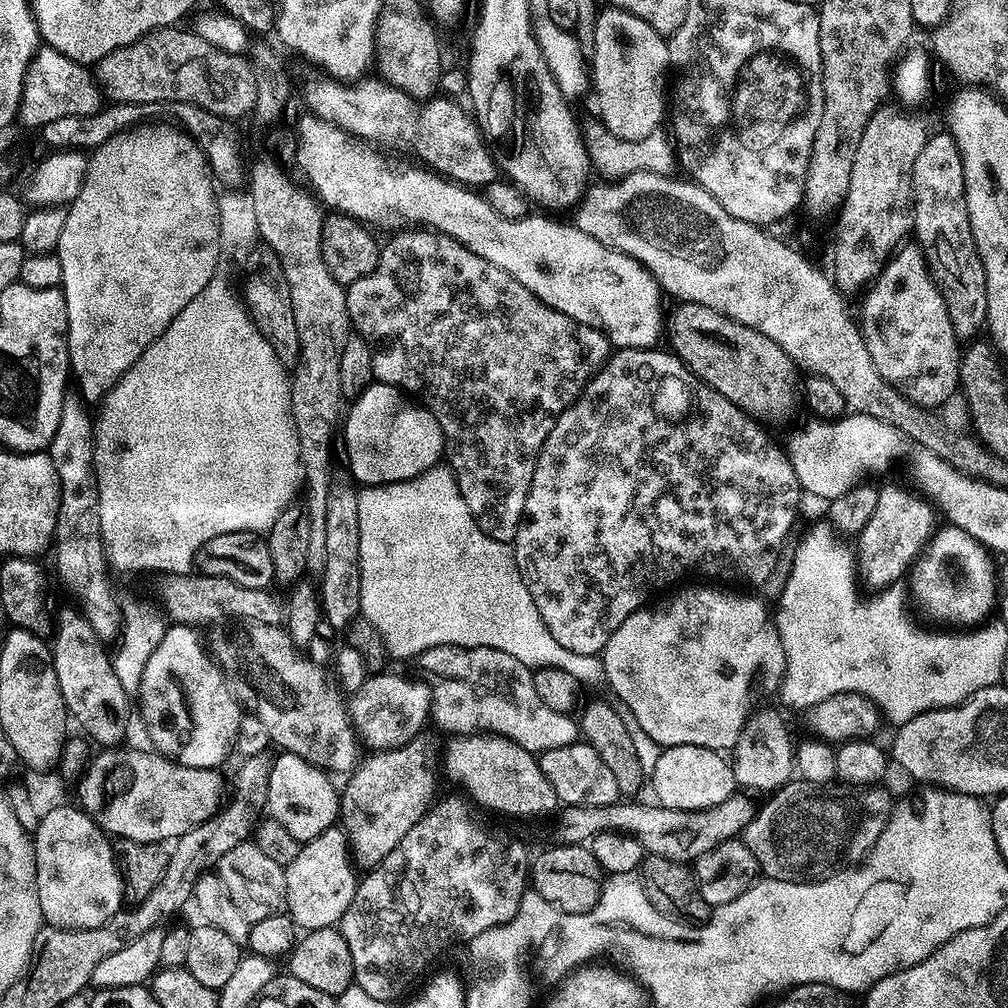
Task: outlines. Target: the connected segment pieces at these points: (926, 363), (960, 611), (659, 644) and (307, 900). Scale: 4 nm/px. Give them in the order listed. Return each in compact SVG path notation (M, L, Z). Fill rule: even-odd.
M911 247L897 248L867 289L862 331L878 374L919 408L936 410L955 392L957 395L962 344L950 326L946 302L932 281L923 252Z
M951 526L933 531L923 551L916 557L911 569L912 596L916 604L932 620L948 626L980 626L993 615L998 604L998 568L990 555L989 549L979 544L970 534Z
M716 586L708 587L712 588L684 588L661 604L653 603L651 606L638 609L634 614L630 614L630 618L626 618L626 622L622 622L622 626L618 626L618 630L614 630L614 634L610 634L602 653L606 684L612 687L613 694L624 703L623 707L627 712L638 718L638 726L642 726L642 730L646 730L646 734L650 734L650 738L654 738L654 742L664 748L689 744L703 748L730 750L736 745L738 734L753 711L752 699L755 698L756 691L759 688L779 689L780 682L784 679L786 658L782 650L782 642L776 629L775 619L764 609L763 602L755 600L752 596L735 596L732 592L719 592L716 589L719 587Z
M336 826L327 828L325 832L318 834L318 838L303 841L298 854L284 868L282 896L286 901L287 915L291 916L293 924L300 930L339 925L342 914L346 912L354 898L357 883L358 874L352 867L348 843L344 838L343 831Z

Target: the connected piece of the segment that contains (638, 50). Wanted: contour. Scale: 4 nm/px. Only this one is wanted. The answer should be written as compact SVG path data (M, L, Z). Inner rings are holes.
M611 6L605 7L604 12L601 11L596 18L596 29L594 30L595 43L594 52L590 57L590 80L594 85L594 92L596 88L596 96L600 99L600 116L605 128L607 128L610 134L614 134L618 138L623 140L641 140L651 134L651 132L657 131L661 127L660 119L665 119L666 116L666 80L664 84L664 75L669 75L670 65L668 63L668 41L665 37L660 35L658 30L654 30L654 26L650 26L646 22L642 22L642 18L638 18L634 14L629 12L623 12L620 8L613 8Z

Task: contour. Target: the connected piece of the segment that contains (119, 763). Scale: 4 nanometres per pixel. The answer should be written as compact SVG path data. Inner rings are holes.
M100 750L97 756L95 753L78 780L79 807L109 837L143 844L175 842L194 826L215 816L225 803L220 768L187 768L155 750L116 751L120 750Z

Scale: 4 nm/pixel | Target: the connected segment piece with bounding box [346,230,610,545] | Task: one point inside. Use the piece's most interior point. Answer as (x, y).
(496, 366)

